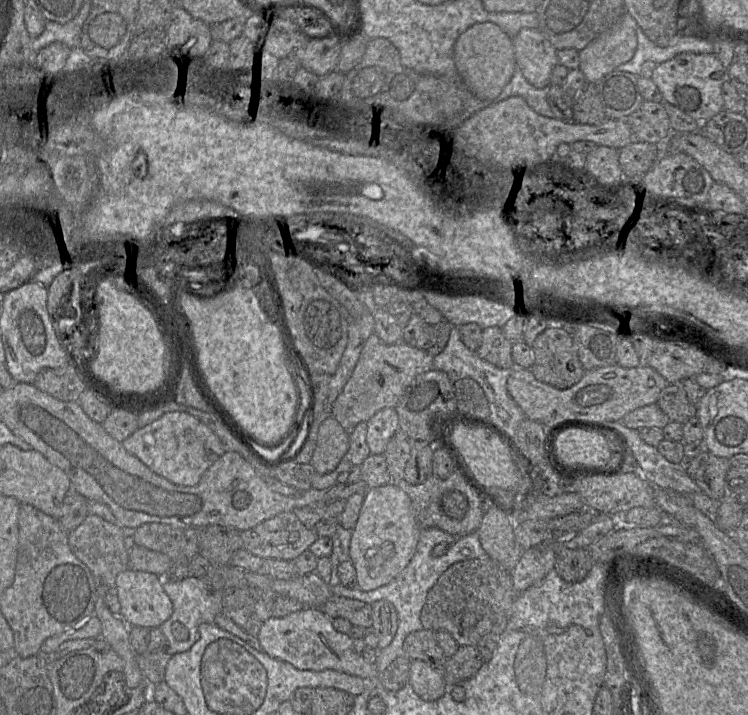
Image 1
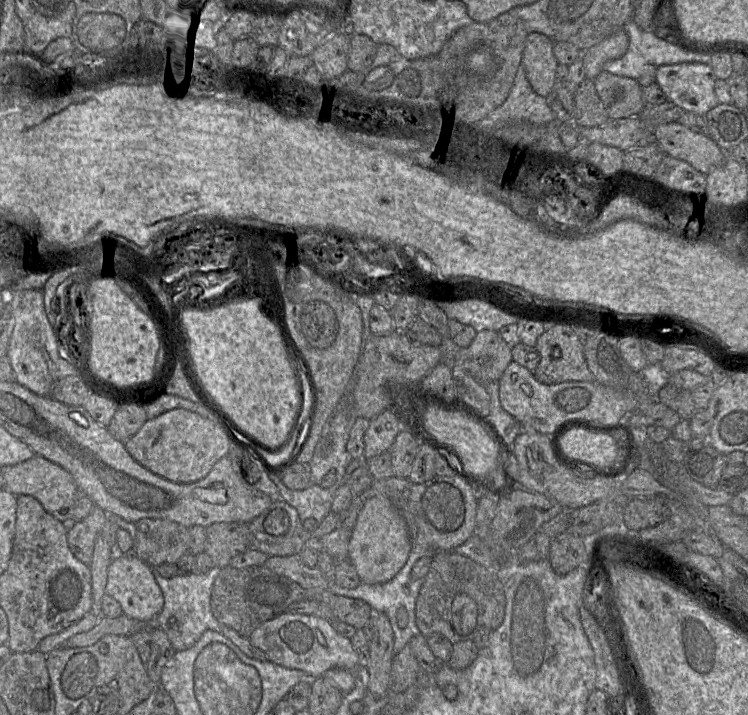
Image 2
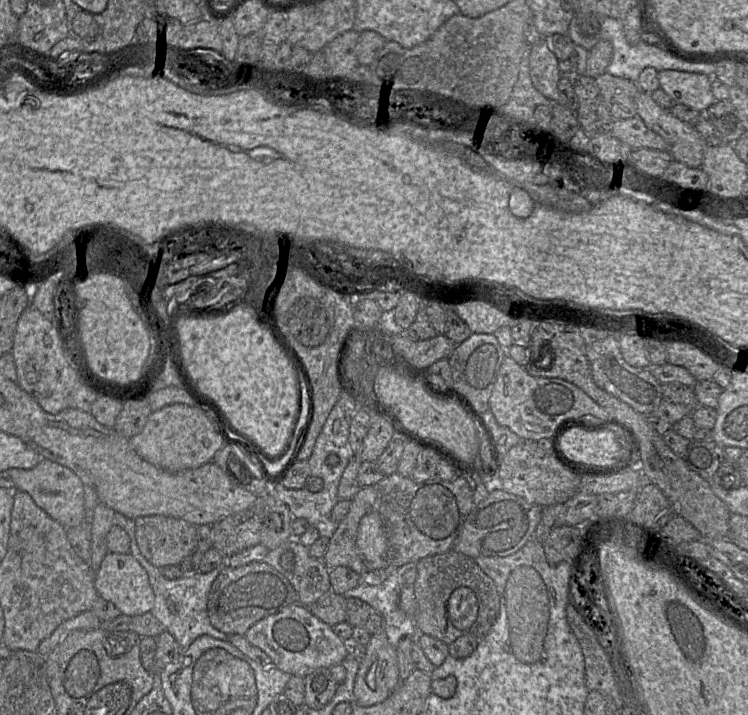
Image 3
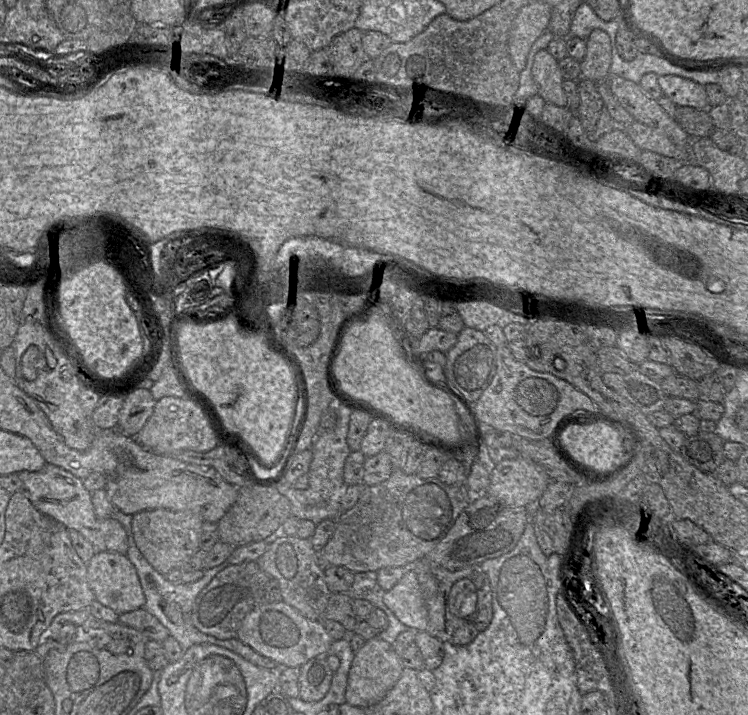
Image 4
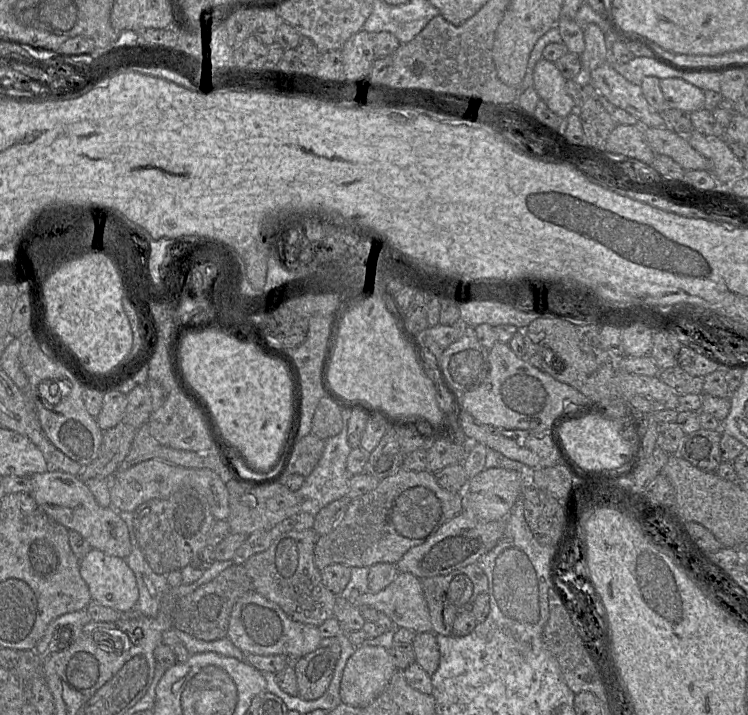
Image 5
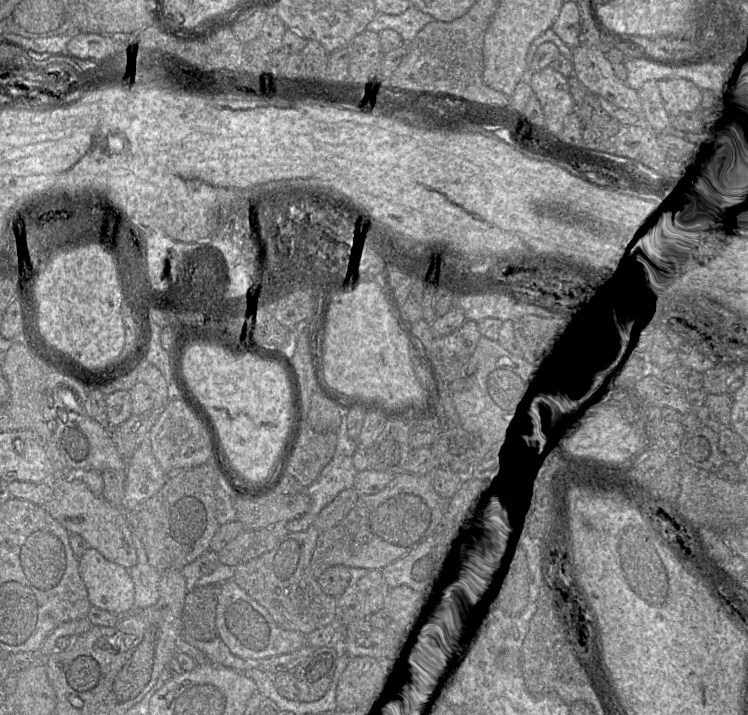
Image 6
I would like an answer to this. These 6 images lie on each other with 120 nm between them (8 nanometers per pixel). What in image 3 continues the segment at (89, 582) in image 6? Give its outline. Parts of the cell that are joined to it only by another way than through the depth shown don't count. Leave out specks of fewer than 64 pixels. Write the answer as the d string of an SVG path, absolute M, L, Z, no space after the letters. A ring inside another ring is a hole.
M108 552L95 573L98 595L113 603L124 615L136 616L150 612L155 604L155 594L145 568L130 554Z

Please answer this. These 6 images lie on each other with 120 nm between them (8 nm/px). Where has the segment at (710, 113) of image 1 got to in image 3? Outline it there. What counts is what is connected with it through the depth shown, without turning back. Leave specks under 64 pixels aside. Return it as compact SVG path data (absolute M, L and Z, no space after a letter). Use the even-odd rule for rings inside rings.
M677 70L658 72L660 88L673 100L704 113L716 100L712 94L713 76Z

